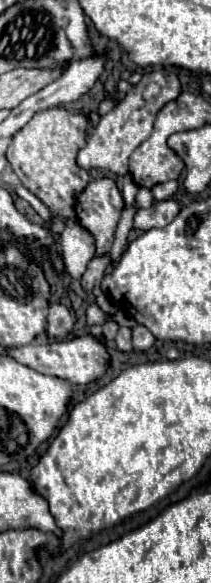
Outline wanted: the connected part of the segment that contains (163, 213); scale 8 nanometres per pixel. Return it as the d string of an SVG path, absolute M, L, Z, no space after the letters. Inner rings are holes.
M173 198L163 200L163 202L155 202L151 208L147 210L139 210L135 216L135 228L139 230L151 230L151 228L163 228L169 222L173 222L175 214L179 214L181 204Z

